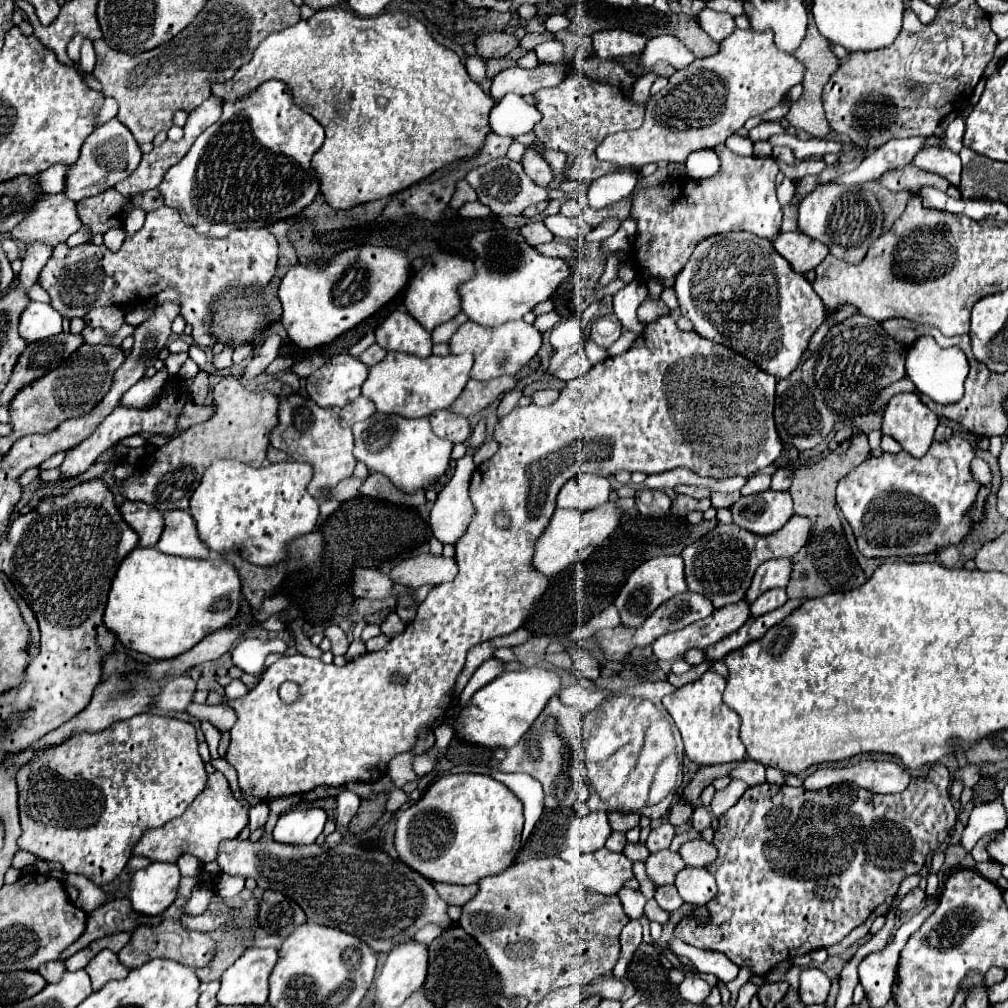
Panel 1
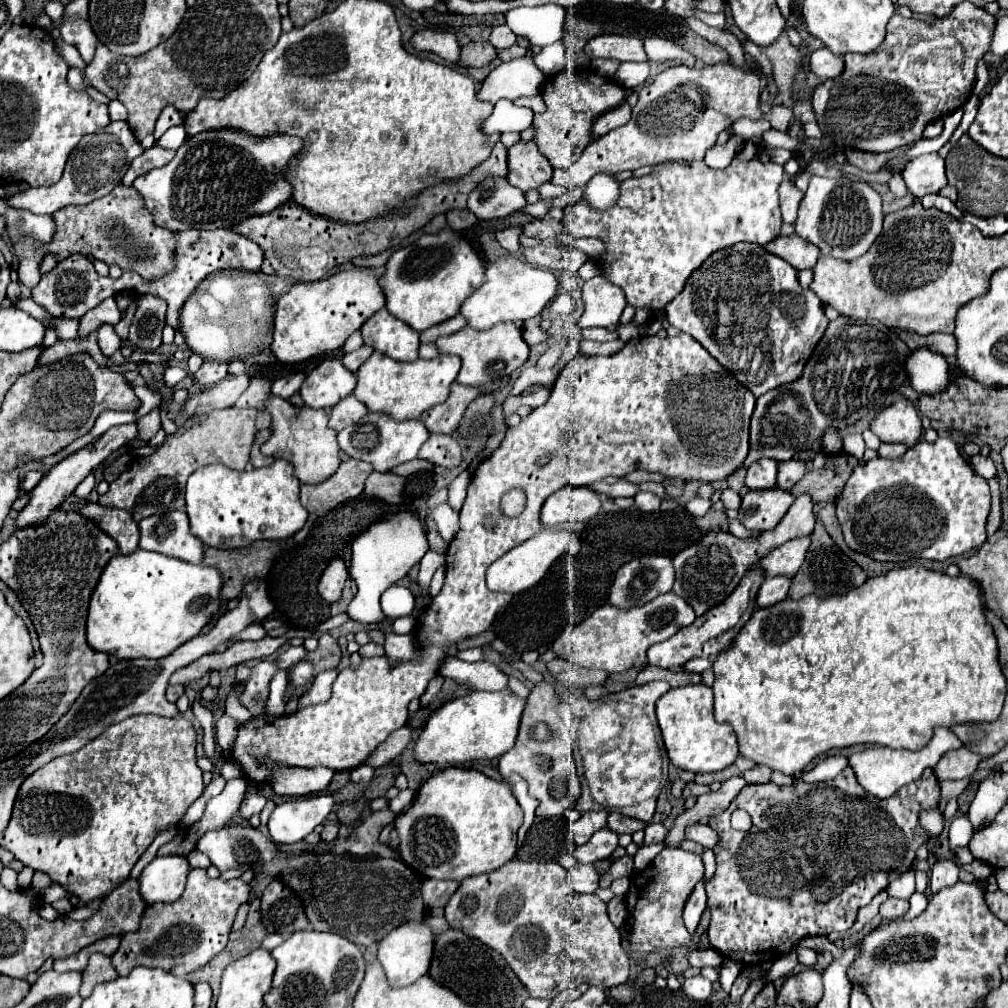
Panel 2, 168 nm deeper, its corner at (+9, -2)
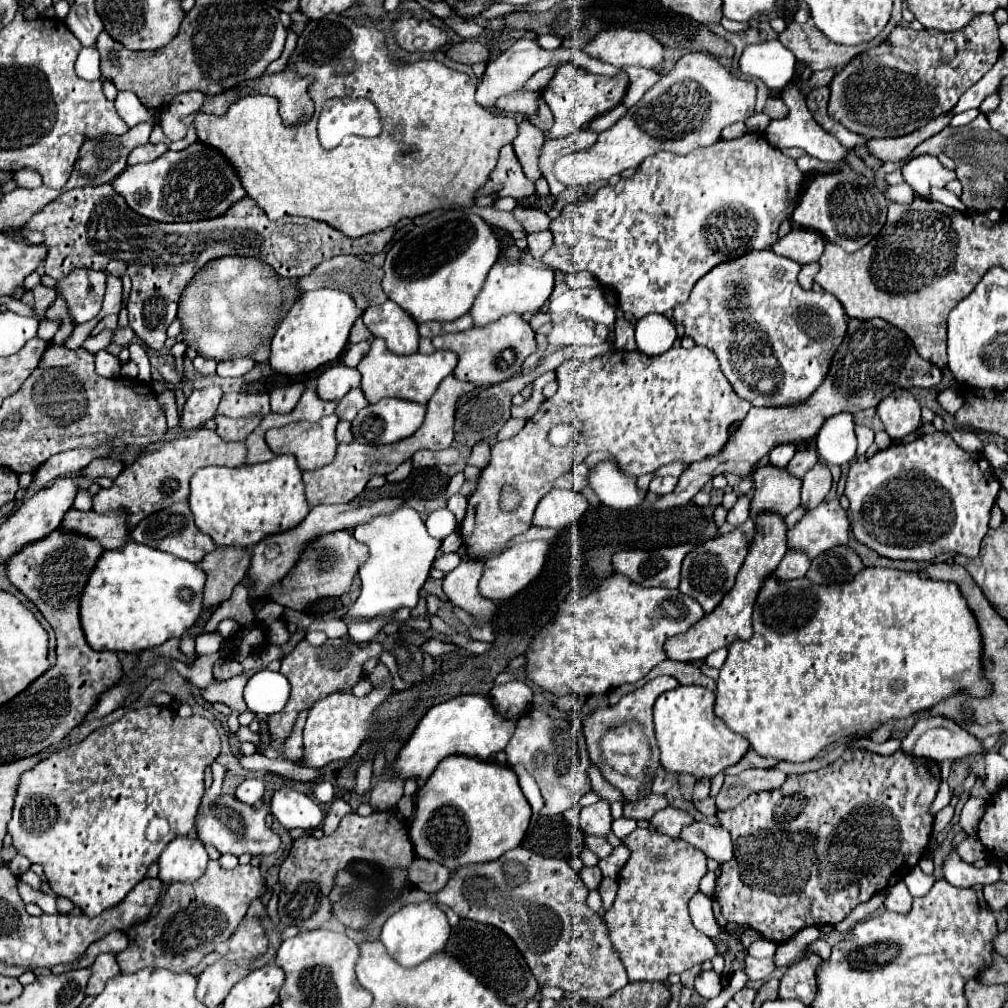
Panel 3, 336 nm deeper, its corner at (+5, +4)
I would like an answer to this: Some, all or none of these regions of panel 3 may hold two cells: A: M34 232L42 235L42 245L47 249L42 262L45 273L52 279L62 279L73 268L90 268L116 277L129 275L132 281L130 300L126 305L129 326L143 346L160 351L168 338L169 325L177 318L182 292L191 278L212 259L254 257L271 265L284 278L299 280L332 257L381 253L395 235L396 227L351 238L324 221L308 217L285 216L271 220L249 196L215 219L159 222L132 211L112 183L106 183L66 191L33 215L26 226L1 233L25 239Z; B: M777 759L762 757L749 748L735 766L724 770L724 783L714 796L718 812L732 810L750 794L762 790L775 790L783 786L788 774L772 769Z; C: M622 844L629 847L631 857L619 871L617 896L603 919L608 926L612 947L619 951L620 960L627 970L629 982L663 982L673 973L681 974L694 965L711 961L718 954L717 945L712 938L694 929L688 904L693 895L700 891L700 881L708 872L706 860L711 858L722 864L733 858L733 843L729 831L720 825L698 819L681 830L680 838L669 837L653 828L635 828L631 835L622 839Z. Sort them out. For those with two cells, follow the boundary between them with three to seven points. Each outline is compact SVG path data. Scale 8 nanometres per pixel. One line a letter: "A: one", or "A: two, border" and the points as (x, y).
A: one
B: two, border (771, 769), (750, 767), (734, 774), (724, 775)
C: two, border (680, 838), (701, 851), (707, 858)

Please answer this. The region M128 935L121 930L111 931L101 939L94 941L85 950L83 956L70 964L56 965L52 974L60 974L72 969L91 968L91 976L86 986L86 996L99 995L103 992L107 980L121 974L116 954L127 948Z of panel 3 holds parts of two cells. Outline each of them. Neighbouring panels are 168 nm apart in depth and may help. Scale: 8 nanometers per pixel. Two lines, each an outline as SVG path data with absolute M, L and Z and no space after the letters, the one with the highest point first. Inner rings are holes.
M121 930L111 931L111 933L105 935L105 937L94 941L89 948L85 950L83 956L80 956L74 963L56 965L51 969L51 972L52 974L60 974L71 971L72 969L90 968L99 953L117 954L124 951L125 948L127 948L127 944L128 935L126 935L126 932Z
M99 953L90 968L91 976L86 986L86 996L93 998L103 992L108 979L121 974L116 954L113 953Z

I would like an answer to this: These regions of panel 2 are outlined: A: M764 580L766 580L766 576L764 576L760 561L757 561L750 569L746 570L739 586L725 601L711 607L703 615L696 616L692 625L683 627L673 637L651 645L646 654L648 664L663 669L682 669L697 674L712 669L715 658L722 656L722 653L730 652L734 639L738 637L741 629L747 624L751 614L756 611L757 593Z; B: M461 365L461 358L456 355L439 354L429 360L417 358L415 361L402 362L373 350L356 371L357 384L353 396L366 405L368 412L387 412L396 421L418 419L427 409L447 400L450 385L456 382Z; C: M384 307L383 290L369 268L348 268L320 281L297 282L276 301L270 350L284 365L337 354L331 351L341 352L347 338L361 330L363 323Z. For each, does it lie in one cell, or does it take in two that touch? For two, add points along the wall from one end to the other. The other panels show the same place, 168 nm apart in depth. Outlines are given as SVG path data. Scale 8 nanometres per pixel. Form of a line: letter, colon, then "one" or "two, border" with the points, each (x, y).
A: two, border (713, 660), (707, 657), (691, 658), (682, 668)
B: one
C: one

